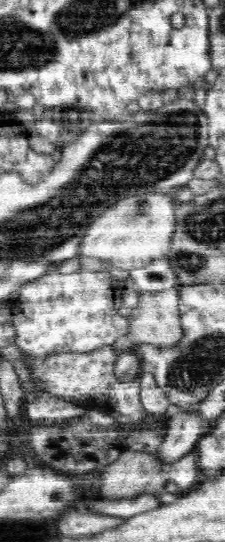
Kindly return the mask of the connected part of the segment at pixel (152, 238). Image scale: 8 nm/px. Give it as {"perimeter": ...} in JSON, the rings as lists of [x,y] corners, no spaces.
{"perimeter":[[[155,193],[119,200],[89,226],[79,246],[79,257],[99,259],[128,274],[167,257],[177,224],[173,196],[171,193]]]}

